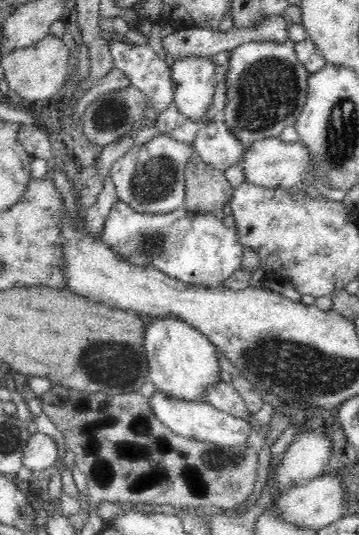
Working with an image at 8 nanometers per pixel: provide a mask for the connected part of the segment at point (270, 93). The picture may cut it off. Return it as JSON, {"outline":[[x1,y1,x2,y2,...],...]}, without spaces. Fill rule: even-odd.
{"outline":[[248,42,230,52,226,71,228,102,225,122,247,150,255,141,279,137,288,125,296,125,308,99,309,71,297,58,294,42]]}

